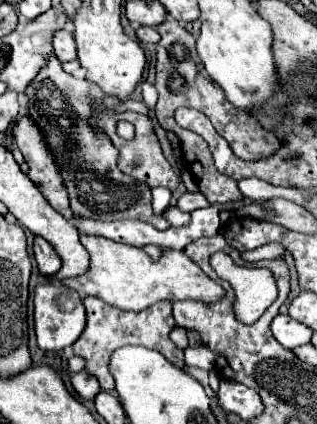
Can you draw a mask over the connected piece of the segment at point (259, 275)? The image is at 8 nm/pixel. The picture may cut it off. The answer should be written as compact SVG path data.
M214 253L210 265L220 279L228 281L234 289L234 315L240 323L252 325L276 299L276 283L268 269L238 267L226 253Z

